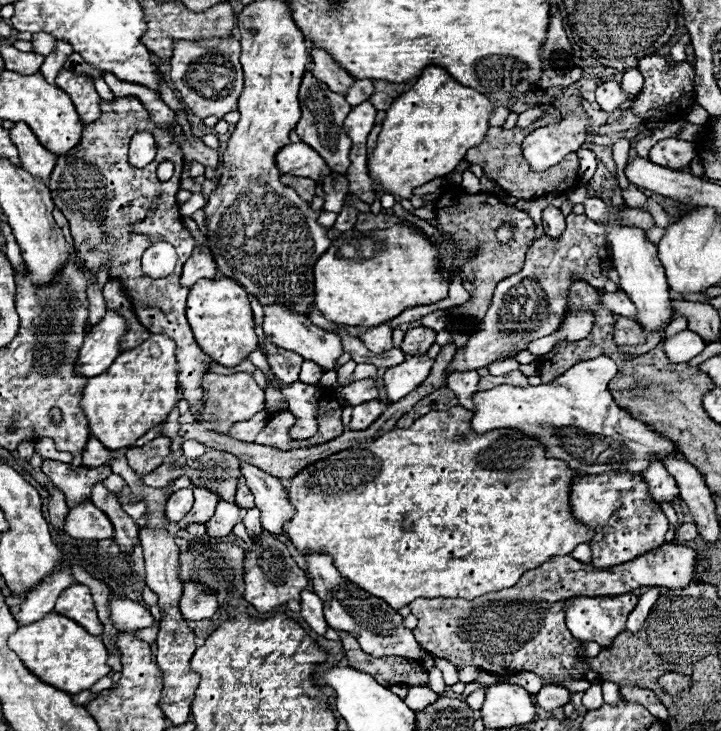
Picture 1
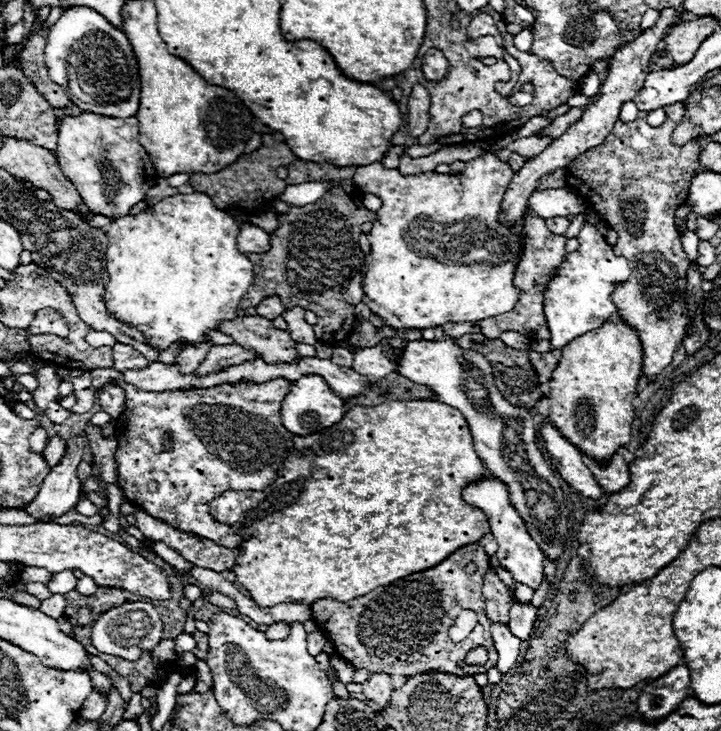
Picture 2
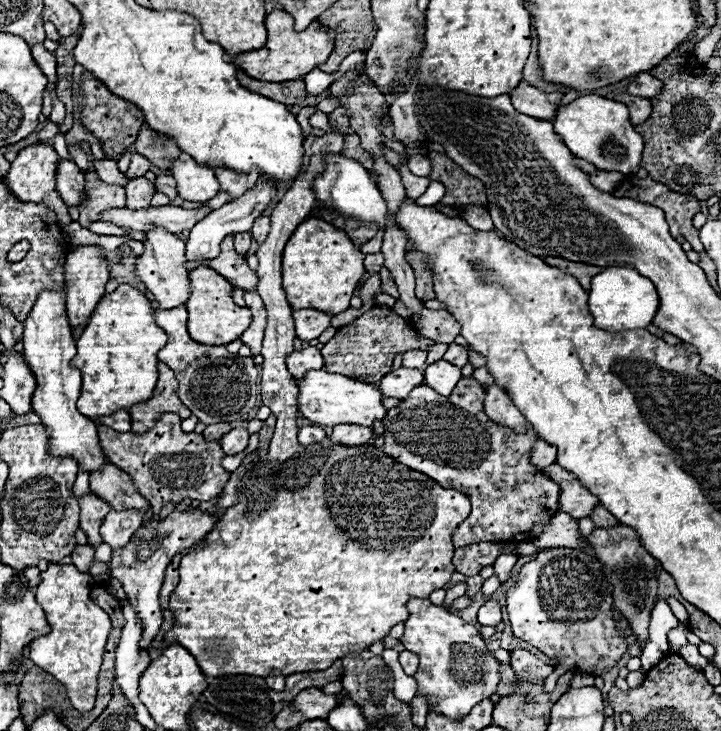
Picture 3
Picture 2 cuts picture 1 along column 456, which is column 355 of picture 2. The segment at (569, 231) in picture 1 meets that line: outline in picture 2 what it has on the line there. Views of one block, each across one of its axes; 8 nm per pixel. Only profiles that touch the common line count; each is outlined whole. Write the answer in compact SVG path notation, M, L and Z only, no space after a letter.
M396 334L394 338L382 340L376 346L358 348L354 352L352 368L372 382L386 378L388 374L398 370L398 360L400 360L406 344L408 344L408 340L402 338L402 334Z

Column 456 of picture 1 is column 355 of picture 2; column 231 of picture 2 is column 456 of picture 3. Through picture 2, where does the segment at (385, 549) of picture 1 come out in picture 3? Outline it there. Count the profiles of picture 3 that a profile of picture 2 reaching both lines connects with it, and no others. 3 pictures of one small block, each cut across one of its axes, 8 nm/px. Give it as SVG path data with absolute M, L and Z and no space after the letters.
M330 132L324 136L306 136L304 140L304 170L300 174L300 180L294 180L294 184L288 188L288 192L284 194L284 198L276 204L276 208L270 214L272 220L272 230L266 238L264 244L258 246L256 256L260 260L258 266L258 294L264 300L264 308L268 312L268 324L264 330L264 340L262 340L262 382L260 382L260 390L262 390L262 402L264 406L268 406L272 410L272 414L276 416L276 430L274 430L274 438L270 442L268 454L262 458L262 470L248 470L242 478L242 486L240 488L240 502L232 508L228 508L224 512L224 516L218 520L218 524L204 536L204 544L198 546L196 550L192 550L190 554L186 554L180 562L180 582L176 586L176 590L170 594L170 612L174 614L174 626L170 632L164 634L166 644L180 644L184 646L200 664L202 672L206 676L224 676L224 674L252 674L252 676L268 676L270 670L280 670L284 676L296 674L296 672L310 672L310 670L326 670L334 664L334 660L348 656L350 652L360 652L366 650L372 642L386 638L386 634L390 632L392 626L396 626L398 622L404 622L408 618L408 610L406 610L406 600L416 598L416 596L424 596L428 598L430 592L444 588L444 584L450 582L452 574L456 572L456 568L452 568L452 554L454 554L454 546L452 546L452 532L456 530L456 526L468 518L470 514L470 502L468 498L458 492L458 490L448 490L448 488L438 488L436 482L428 480L428 476L420 474L420 472L412 472L408 468L402 468L402 464L396 464L396 460L392 460L390 456L384 456L384 452L380 452L374 446L360 446L360 448L344 448L338 444L332 444L330 438L326 438L320 444L312 446L312 454L304 454L306 448L298 444L298 426L296 426L296 384L292 384L292 374L286 368L284 356L292 350L292 342L294 342L294 318L292 318L292 308L286 302L286 294L282 290L282 280L280 280L280 264L282 264L282 250L286 246L286 242L290 240L292 232L298 228L300 222L304 222L316 200L312 196L312 184L308 184L308 180L312 180L312 172L320 172L320 156L324 156L324 152L340 152L344 146L344 134L340 132Z

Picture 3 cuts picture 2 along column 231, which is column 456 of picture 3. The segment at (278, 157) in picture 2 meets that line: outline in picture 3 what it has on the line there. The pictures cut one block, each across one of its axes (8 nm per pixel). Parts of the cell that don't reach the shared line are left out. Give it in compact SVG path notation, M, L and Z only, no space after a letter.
M430 152L432 160L430 180L442 182L446 186L446 196L440 200L442 206L466 206L466 204L482 204L486 206L486 188L474 176L468 176L460 166L452 164L446 154Z

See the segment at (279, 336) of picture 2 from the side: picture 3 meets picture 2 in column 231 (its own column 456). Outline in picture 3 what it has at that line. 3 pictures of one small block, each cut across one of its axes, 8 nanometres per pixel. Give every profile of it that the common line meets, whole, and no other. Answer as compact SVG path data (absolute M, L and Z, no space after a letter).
M426 308L424 312L420 312L420 316L412 316L412 320L418 326L418 330L434 342L452 344L454 338L460 334L460 324L446 310L428 310Z

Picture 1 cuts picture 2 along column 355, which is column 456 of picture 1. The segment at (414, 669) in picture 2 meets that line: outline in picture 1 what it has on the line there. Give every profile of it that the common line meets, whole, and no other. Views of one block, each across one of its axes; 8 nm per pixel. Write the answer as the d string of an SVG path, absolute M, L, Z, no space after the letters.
M664 544L656 552L612 570L580 564L572 556L556 556L524 572L516 586L480 596L472 602L456 598L414 600L410 604L412 614L418 618L414 636L422 648L446 658L456 668L478 666L496 676L534 672L542 678L572 676L574 680L582 680L588 672L582 662L582 644L568 632L562 604L556 602L564 602L572 596L626 594L642 586L662 586L668 590L686 588L690 582L700 582L696 576L698 562L700 554L694 548L674 544Z

